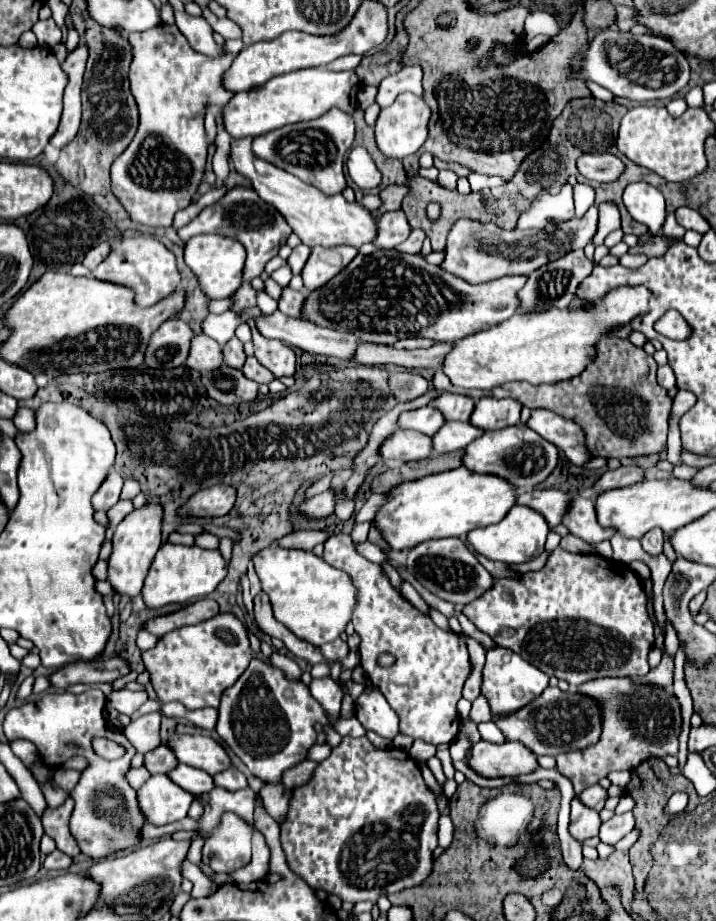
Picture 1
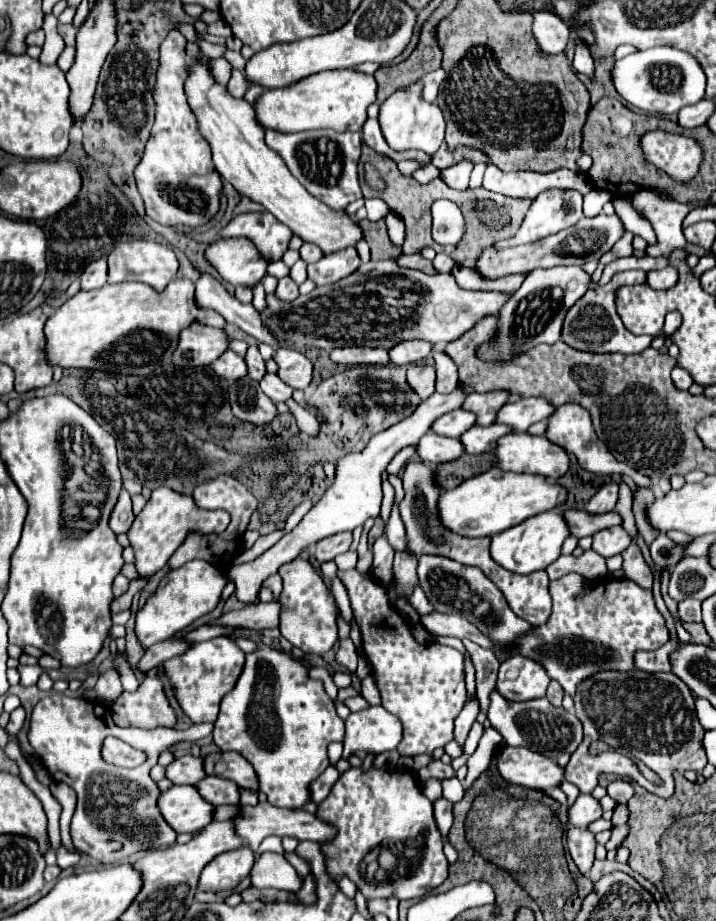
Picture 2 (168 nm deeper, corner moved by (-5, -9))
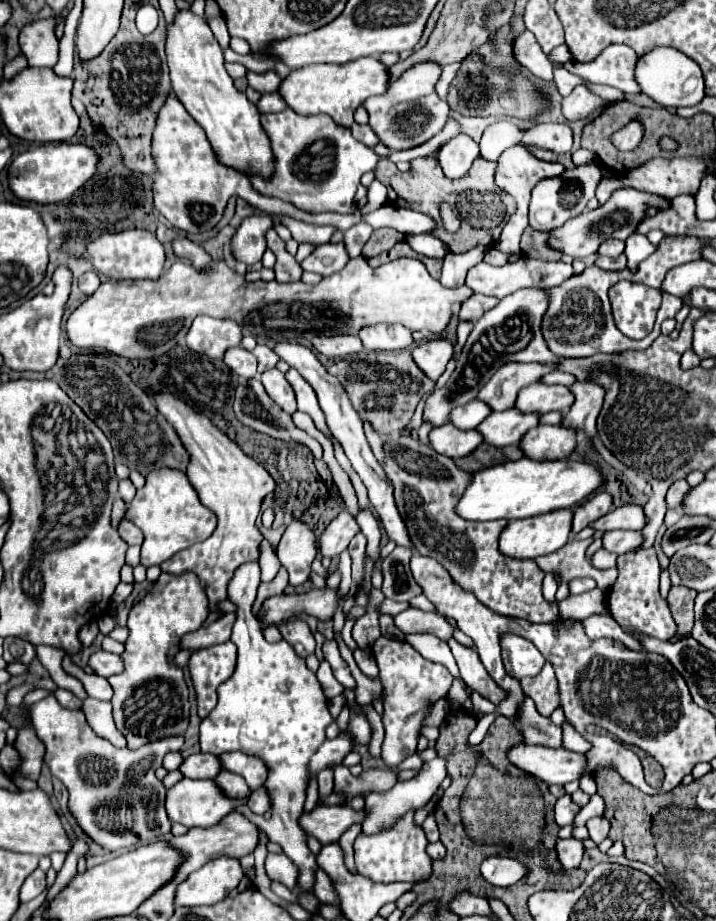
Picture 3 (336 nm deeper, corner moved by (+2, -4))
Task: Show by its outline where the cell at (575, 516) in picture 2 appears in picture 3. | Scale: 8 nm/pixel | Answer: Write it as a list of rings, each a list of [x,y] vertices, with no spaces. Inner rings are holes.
[[[624,504],[612,512],[608,512],[606,516],[598,518],[594,524],[590,524],[592,528],[596,530],[642,530],[646,526],[648,518],[644,514],[644,508],[642,506],[636,506],[636,504]]]

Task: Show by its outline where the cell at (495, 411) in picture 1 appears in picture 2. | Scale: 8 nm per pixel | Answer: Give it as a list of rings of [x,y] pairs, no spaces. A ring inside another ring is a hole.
[[[537,397],[517,399],[501,407],[501,413],[497,413],[495,423],[503,423],[513,431],[527,431],[529,425],[547,419],[553,411],[555,407],[551,407],[545,399],[537,399]]]

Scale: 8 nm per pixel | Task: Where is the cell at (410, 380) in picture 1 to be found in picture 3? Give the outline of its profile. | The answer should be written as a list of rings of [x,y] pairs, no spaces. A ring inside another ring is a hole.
[[[430,340],[422,342],[412,348],[414,362],[424,370],[424,374],[432,380],[438,380],[440,374],[446,370],[448,360],[454,354],[454,344],[450,340]]]

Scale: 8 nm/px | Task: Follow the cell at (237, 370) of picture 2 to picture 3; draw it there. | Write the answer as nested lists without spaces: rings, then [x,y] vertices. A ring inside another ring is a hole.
[[[236,346],[236,348],[226,350],[224,362],[226,362],[226,366],[228,366],[232,372],[236,372],[236,374],[242,376],[242,378],[254,378],[254,376],[256,376],[258,360],[254,358],[252,352],[244,350],[242,346]]]

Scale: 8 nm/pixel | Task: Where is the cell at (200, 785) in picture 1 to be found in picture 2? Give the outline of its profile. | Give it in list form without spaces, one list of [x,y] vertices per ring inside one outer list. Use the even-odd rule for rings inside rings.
[[[205,777],[195,787],[213,805],[237,805],[239,803],[239,791],[237,791],[239,787],[229,779]]]

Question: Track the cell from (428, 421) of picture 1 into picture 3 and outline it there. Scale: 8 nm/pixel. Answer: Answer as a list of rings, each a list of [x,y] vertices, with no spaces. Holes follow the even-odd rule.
[[[472,400],[464,406],[458,406],[452,410],[450,414],[450,422],[456,426],[456,428],[462,428],[462,430],[470,430],[470,428],[476,428],[486,416],[490,416],[492,410],[490,406],[486,406],[486,402],[482,400]]]

